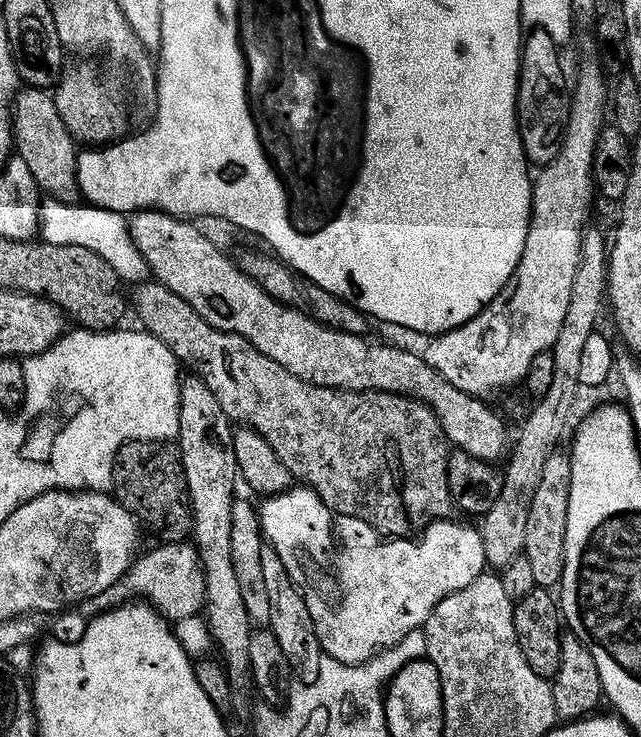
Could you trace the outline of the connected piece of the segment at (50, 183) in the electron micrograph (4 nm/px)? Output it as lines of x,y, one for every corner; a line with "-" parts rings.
34,87
23,89
14,100
14,146
34,176
41,193
50,192
58,201
70,204
80,198
77,176
78,146
66,130
56,101
49,91

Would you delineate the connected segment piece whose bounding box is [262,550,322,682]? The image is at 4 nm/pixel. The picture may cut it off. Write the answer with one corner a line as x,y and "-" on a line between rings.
265,550
262,554
262,575
266,578
266,594
270,594
270,618
267,627
278,638
278,646
282,646
282,654
288,660
288,663
297,677
301,676
301,681
316,682
322,675
320,669
320,660
322,661
322,649
320,639
314,630
314,622
310,618
310,610
306,610
304,593
300,591
295,580
290,578
290,574
284,568
283,562
276,557
276,553
271,550

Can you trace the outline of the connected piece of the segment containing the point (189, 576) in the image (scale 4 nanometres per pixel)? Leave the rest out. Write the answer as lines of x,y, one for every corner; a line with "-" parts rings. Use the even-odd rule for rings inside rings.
160,542
157,545
157,548
150,549
145,556
137,555
131,568
117,584
111,584
109,588
102,590
102,594
94,594
83,601
82,608
85,608
88,614
95,614
109,611
118,604
131,601
133,597
146,597
147,603
164,613
169,621
179,622
182,618
197,615
204,607
206,594
204,567
200,564
200,555
188,542

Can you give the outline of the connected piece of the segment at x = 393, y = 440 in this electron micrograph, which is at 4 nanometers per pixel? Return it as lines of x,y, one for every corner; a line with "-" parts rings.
148,278
143,283
137,283
130,292
130,304
136,307
136,316
141,320
143,331
149,332
151,336
156,336
159,340
169,348
176,356
177,361
189,364
191,371
195,375
202,378
202,382
206,382
206,386
210,386
210,391
214,393
214,398
218,398
218,406
222,406
222,410
228,419
240,426
252,428
262,436
273,447
274,452
285,464
286,470
290,472
301,485
312,488
318,494
318,498
322,498
322,502
326,502
328,507
338,510
344,516
353,516
356,520
365,520
368,524
373,524
378,531
384,532
388,538
404,538
409,535
408,528
416,527
416,530
423,529
425,526
449,515
448,511
453,511
454,505
452,495
448,492
448,458
442,451
428,452
428,443
435,436
438,436
438,425
436,423
436,415
432,413
421,400
412,400
409,396
400,396
396,392
347,392
341,388
323,388
322,386
314,386
310,382
302,382
302,378
294,378
294,374
290,374
290,370
286,370
282,366
278,366
278,362
274,362
270,358
266,358
266,354
262,354
250,342
246,342
238,334
233,332
223,332
214,326
210,326
210,322
206,322
206,318
202,318
190,306
190,302
186,302
182,298
178,298
178,294
174,294
174,290
170,290
165,284
160,283
155,278

